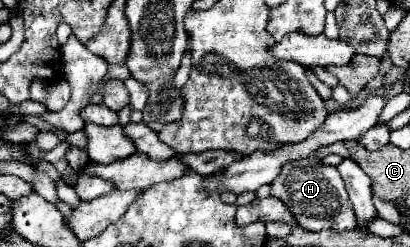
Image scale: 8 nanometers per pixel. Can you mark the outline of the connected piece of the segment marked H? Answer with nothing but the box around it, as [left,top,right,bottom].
[271,161,357,231]

